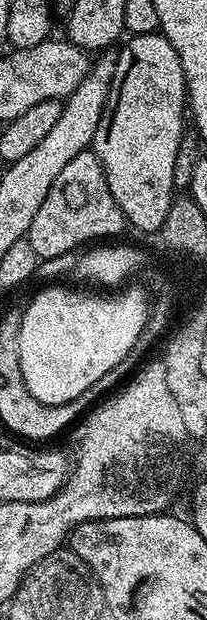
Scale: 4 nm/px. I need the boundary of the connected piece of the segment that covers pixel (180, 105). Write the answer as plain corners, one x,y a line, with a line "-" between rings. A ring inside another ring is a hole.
162,33
131,35
127,40
127,44
122,44
123,52
115,59
109,101
105,101
105,113
101,113
101,125
97,125
93,150
103,166
109,193
113,193
113,201
117,201
128,224
139,231
159,233
165,225
165,217
169,217
169,209
177,191
173,169
185,130
183,115
185,119
189,107
187,82
177,57
177,49
173,49
173,45

